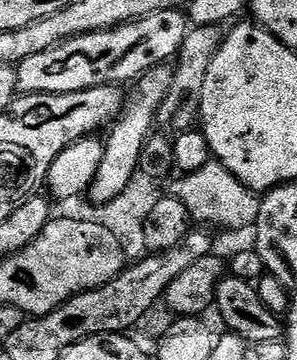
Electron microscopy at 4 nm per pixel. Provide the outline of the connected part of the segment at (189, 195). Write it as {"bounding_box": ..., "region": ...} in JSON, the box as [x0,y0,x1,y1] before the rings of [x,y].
{"bounding_box":[169,160,262,230],"region":[[[212,160],[199,171],[188,173],[182,178],[183,180],[172,184],[169,192],[172,197],[178,197],[184,204],[192,221],[229,230],[241,230],[251,225],[254,227],[260,221],[262,203],[260,197],[246,189],[220,162]]]}

